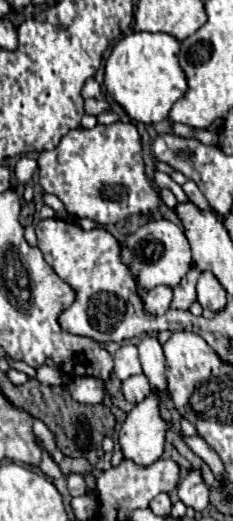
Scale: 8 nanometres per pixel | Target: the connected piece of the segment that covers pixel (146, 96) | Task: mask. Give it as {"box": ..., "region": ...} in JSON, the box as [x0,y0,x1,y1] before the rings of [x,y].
{"box":[104,32,188,124],"region":[[[132,32],[112,48],[110,58],[106,60],[104,84],[132,120],[144,124],[162,122],[168,118],[172,104],[188,92],[188,80],[184,80],[178,54],[180,42],[174,36],[150,32]]]}

